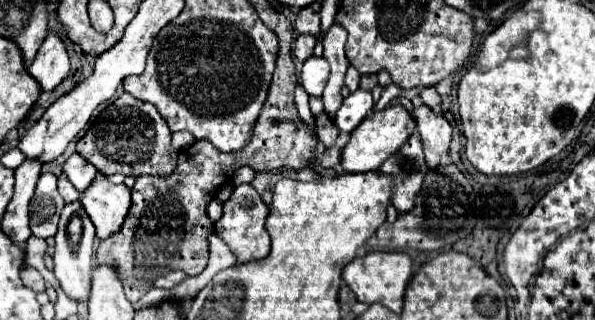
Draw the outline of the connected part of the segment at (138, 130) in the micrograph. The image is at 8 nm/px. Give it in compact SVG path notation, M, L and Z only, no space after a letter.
M123 93L99 113L87 133L77 141L77 153L103 175L155 175L169 179L177 167L177 151L171 147L171 131L165 125L165 119L153 109L153 105L139 101L129 93Z

